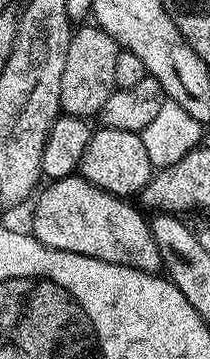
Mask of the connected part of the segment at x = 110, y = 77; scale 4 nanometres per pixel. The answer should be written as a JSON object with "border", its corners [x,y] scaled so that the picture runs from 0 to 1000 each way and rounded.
{"border":[[[410,64],[338,89],[324,164],[305,164],[305,212],[286,217],[290,312],[310,323],[448,331],[481,318],[495,287],[514,287],[514,265],[548,251],[567,134],[552,109],[471,81],[462,67]]]}

